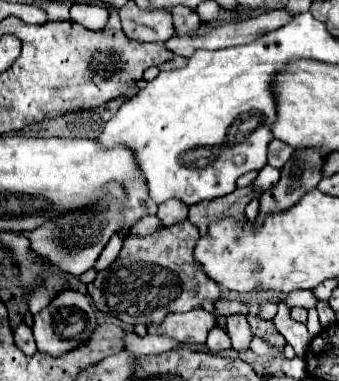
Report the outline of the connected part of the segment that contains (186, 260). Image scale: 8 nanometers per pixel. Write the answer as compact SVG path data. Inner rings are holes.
M189 221L163 227L161 231L155 231L147 237L127 235L119 257L107 269L99 271L97 279L87 285L95 307L127 325L147 325L161 323L167 313L201 307L203 301L215 303L221 295L219 285L209 279L193 259L193 247L197 239L199 231Z

